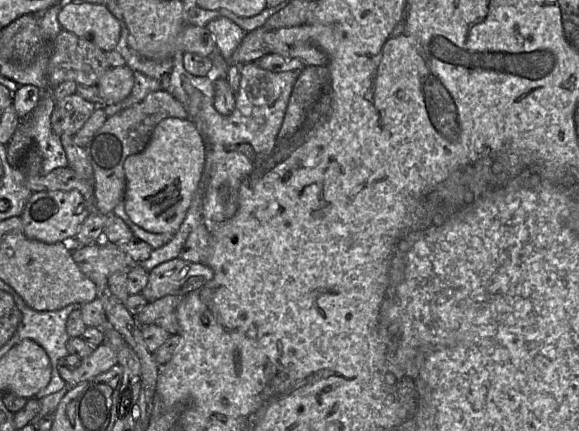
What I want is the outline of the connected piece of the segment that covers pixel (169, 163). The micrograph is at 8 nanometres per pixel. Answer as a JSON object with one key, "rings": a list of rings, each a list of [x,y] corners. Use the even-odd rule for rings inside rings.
{"rings":[[[161,120],[146,147],[124,162],[124,209],[129,218],[146,231],[176,234],[198,188],[204,163],[205,143],[192,120]]]}

